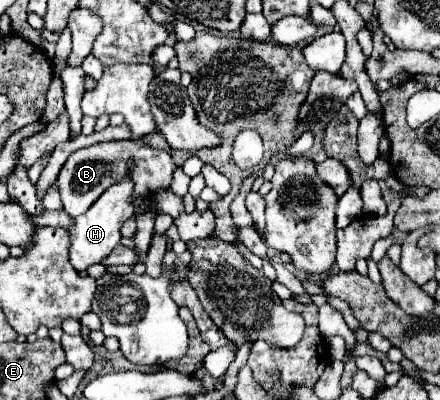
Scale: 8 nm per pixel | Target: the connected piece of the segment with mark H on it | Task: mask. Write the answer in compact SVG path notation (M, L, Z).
M127 174L121 182L109 186L87 214L73 218L73 226L67 230L71 232L71 264L75 270L87 270L87 266L99 264L121 242L121 226L133 216L133 186L131 176Z

